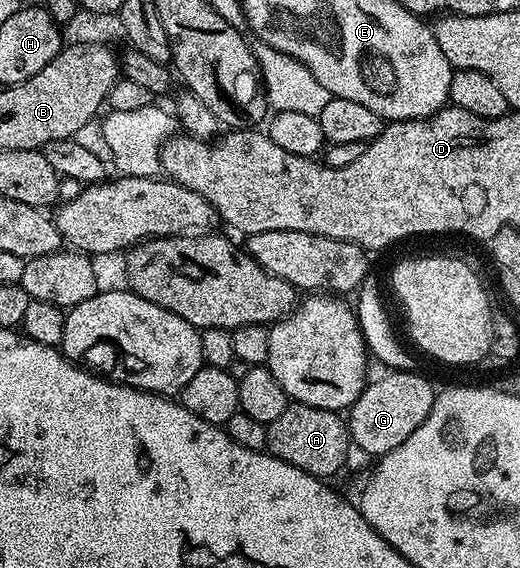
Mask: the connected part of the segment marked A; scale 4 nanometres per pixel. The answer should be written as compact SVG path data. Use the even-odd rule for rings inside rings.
M293 403L283 414L267 425L267 451L276 459L303 469L303 473L328 480L345 467L345 458L351 444L346 420L336 411L315 409L311 405Z

